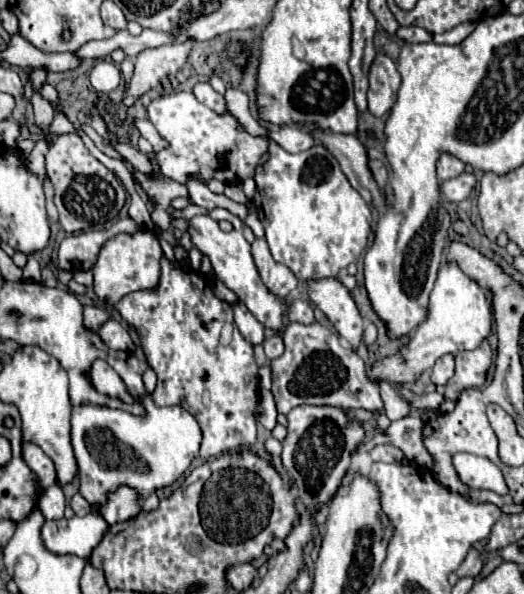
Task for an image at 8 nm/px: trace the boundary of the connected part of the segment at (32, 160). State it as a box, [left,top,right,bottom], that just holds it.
[27,140,57,220]

